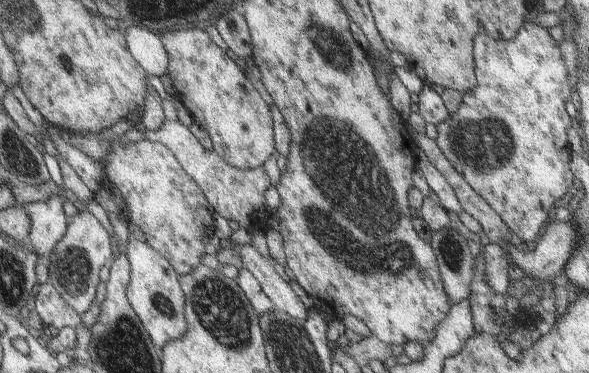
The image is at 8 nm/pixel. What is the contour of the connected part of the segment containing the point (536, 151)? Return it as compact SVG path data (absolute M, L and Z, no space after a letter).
M527 21L522 28L510 41L503 41L491 38L487 32L479 32L473 42L474 55L474 75L477 78L476 86L470 93L464 93L462 103L457 108L456 112L451 113L445 120L436 124L436 140L429 140L424 134L418 134L412 128L409 128L413 142L417 143L417 150L423 153L423 156L433 165L433 168L443 175L449 186L454 190L455 196L461 205L463 211L467 212L481 225L483 234L490 241L499 243L504 247L505 242L509 242L511 234L516 234L522 244L535 240L535 236L539 234L537 230L541 228L541 224L547 220L547 210L551 208L551 204L555 200L559 200L569 188L572 188L573 176L571 176L571 167L569 162L569 142L567 142L567 128L571 126L571 118L565 112L565 100L569 100L569 82L567 82L567 70L559 52L557 42L553 40L547 30L543 26L539 26L532 21Z

